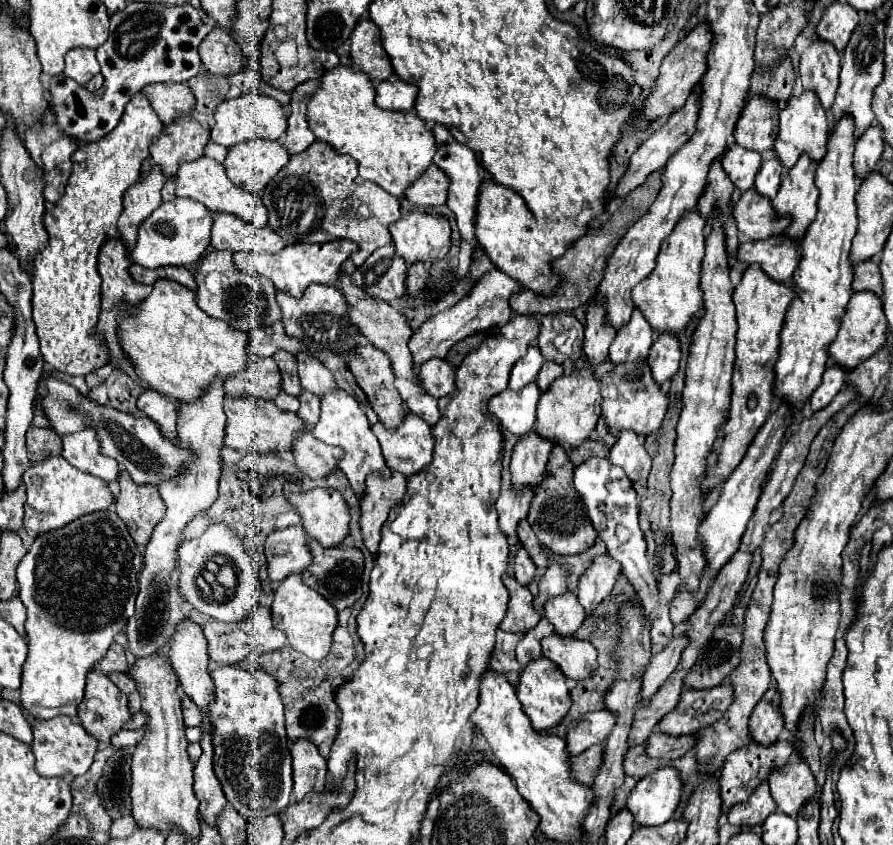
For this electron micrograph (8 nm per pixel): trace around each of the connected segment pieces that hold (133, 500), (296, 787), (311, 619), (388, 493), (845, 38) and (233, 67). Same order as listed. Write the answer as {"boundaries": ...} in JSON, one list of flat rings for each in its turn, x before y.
{"boundaries":[[[119,473,119,495,115,499,117,515,125,521,137,545,147,545,153,527,165,515,165,503,155,485,137,485,129,473]],[[299,737,291,743,293,757,293,801,301,801,305,793,321,793,327,783,327,759,319,753,309,737]],[[293,573,279,583,279,589,273,593,271,617,273,617,273,625,287,635,289,647,317,661,327,657,333,643,331,635,337,625,337,611,317,591,309,589,301,581,301,575]],[[391,473,389,481,377,481,377,477,369,481,369,489,361,499,359,527,361,527,363,543,371,555,377,555,379,551,381,525,387,521,389,509,405,493,405,479,407,477,403,473]],[[833,3,821,17,815,33,821,41,829,41,839,53,843,53,843,49,849,43,849,37,853,33,853,29,859,23,859,15,851,5,845,3]],[[215,27,199,45,201,67,211,75,235,75,245,67,245,55,229,33]]]}

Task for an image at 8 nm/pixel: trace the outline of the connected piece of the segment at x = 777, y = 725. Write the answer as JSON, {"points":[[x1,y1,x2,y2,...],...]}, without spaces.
{"points":[[769,689,751,713,751,739,759,745,771,745,779,737,783,727,785,723,781,717,781,697,777,689]]}

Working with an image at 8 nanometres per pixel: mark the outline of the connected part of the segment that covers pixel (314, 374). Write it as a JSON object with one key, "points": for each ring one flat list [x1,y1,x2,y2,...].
{"points":[[301,353,297,357,297,363,299,363,299,381,305,391,311,391,317,397,325,397,337,389,333,373,329,373,329,369,325,369,317,359]]}

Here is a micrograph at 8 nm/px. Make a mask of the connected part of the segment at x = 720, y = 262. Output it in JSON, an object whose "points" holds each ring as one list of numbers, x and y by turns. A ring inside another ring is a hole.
{"points":[[715,157,711,169,707,173,705,191,699,197,697,209,703,217,709,217,711,231,705,237,705,257,701,267,701,291,703,291,703,313,699,317,697,329,693,333,689,345,689,359,685,369,685,387,681,393,683,411,677,423,677,439,675,439,675,463,671,469,671,539,675,545,675,559,679,563,679,577,685,581,689,589,699,587,699,577,705,569,705,557,701,553,701,543,697,541,697,527,703,519,703,503,705,495,701,495,701,479,705,477,707,455,713,451,717,441,717,431,727,419,729,399,731,399,731,375,733,375,733,361,735,361,735,305,731,303,733,285,729,281,729,255,737,251,737,227,733,225,731,217,731,193,733,183,725,175,721,167,721,157],[721,209,721,219,719,211],[725,225,725,231,723,231],[725,233,729,235,725,247]]}

